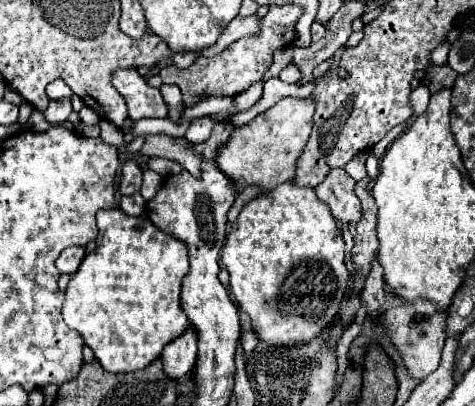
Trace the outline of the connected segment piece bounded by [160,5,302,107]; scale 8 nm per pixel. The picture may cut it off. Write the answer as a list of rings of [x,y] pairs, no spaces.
[[[272,5],[266,13],[266,17],[260,21],[260,33],[242,37],[228,45],[222,53],[216,57],[198,57],[190,67],[178,69],[176,65],[168,65],[160,69],[160,77],[164,83],[178,85],[182,91],[184,105],[190,107],[198,99],[198,95],[222,95],[222,97],[234,97],[242,91],[246,91],[252,83],[260,81],[262,75],[272,65],[272,55],[276,49],[282,49],[294,41],[294,25],[300,17],[302,9],[296,9],[296,5]]]

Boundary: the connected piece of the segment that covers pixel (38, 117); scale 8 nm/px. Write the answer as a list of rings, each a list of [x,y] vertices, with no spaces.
[[[34,111],[34,113],[30,115],[30,119],[28,119],[28,127],[30,127],[32,131],[46,131],[46,129],[50,129],[50,123],[44,121],[44,115],[42,115],[40,111]]]

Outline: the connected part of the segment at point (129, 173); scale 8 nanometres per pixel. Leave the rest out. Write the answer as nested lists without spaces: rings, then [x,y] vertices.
[[[128,161],[124,167],[122,167],[122,175],[120,175],[120,185],[118,185],[118,191],[122,195],[134,195],[138,193],[142,187],[142,171],[138,167],[136,161]]]

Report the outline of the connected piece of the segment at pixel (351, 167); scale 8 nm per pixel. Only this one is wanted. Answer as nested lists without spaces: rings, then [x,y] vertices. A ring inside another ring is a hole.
[[[360,152],[359,154],[354,156],[354,158],[349,161],[344,167],[346,172],[356,181],[362,180],[367,175],[365,168],[367,154],[365,153],[367,152]]]

